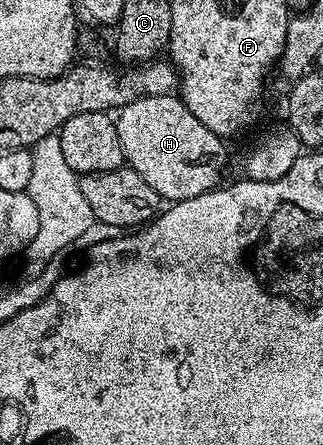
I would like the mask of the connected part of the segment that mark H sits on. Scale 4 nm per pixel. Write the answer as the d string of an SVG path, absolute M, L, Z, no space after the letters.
M177 95L169 96L145 96L139 100L133 100L117 109L116 123L120 134L120 150L122 159L156 194L160 194L163 201L177 202L196 198L205 192L211 192L213 188L219 187L223 179L222 171L226 168L226 148L223 137L217 136L196 114L188 110L188 106Z

